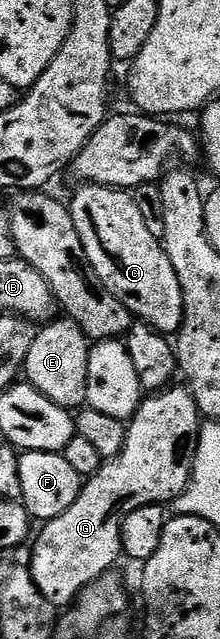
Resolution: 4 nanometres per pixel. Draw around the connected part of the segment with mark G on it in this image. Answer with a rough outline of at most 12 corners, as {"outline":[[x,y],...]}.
{"outline":[[187,387],[141,399],[122,454],[35,533],[30,571],[68,606],[121,559],[126,514],[188,488]]}

